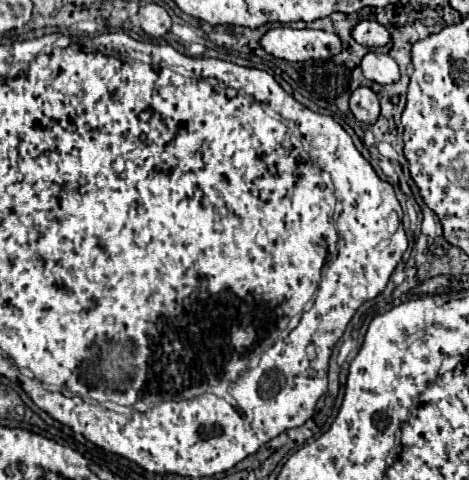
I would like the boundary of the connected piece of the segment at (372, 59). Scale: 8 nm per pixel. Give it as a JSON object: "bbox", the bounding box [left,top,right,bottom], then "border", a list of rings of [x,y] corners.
{"bbox":[362,51,400,85],"border":[[[368,51],[364,55],[362,71],[364,71],[366,79],[380,83],[380,85],[390,85],[400,79],[398,63],[390,55],[384,55],[380,51]]]}

